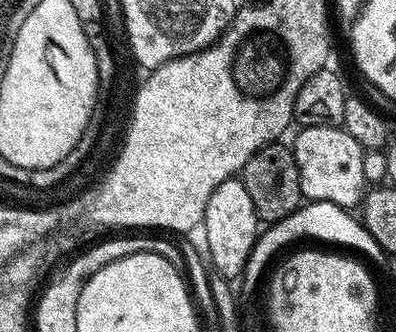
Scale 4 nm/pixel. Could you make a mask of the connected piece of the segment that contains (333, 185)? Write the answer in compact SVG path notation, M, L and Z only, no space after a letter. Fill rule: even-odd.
M331 125L330 127L304 127L299 130L296 145L291 146L293 155L298 163L298 175L304 197L309 202L325 200L326 203L337 204L352 211L364 199L366 182L362 173L362 161L365 150L344 128Z

